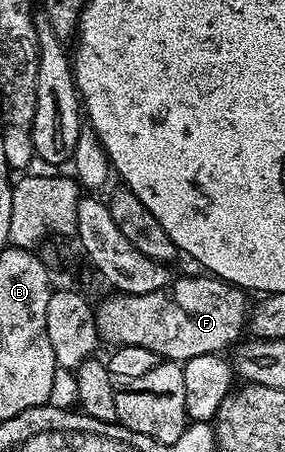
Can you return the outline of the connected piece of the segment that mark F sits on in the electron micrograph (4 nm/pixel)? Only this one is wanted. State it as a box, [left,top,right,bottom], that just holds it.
[94,273,248,361]

